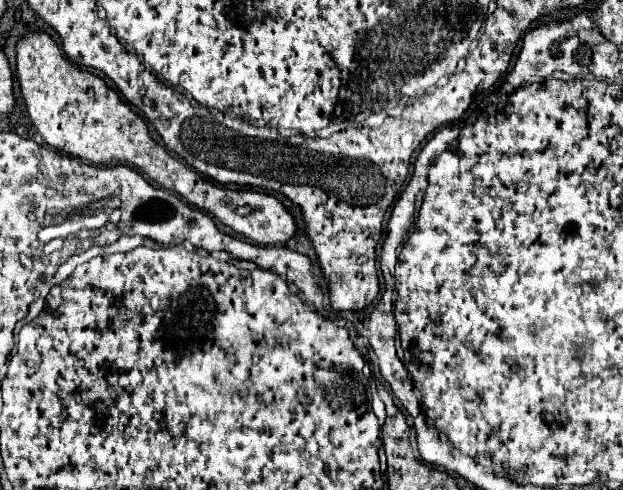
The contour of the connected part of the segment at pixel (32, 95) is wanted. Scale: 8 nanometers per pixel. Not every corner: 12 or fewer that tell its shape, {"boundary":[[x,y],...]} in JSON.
{"boundary":[[45,33],[17,43],[29,117],[55,149],[131,163],[259,245],[295,221],[259,191],[203,181]]}

